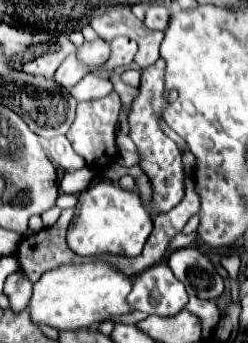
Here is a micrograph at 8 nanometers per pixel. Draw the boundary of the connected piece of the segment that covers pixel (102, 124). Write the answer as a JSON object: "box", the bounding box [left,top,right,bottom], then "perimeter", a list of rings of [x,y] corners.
{"box":[67,92,121,166],"perimeter":[[[111,92],[109,96],[93,100],[93,102],[79,102],[77,118],[75,118],[71,130],[67,132],[67,138],[69,138],[71,146],[75,148],[75,152],[81,154],[89,166],[105,166],[105,164],[117,160],[119,150],[115,144],[115,136],[117,136],[119,108],[121,108],[121,104],[119,104],[117,92]]]}

